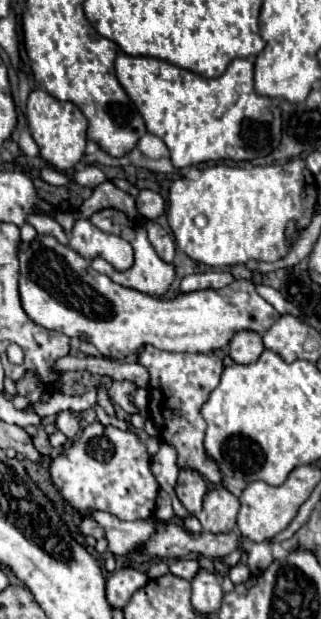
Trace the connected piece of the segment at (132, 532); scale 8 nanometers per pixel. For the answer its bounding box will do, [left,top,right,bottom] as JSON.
[90,510,156,556]

